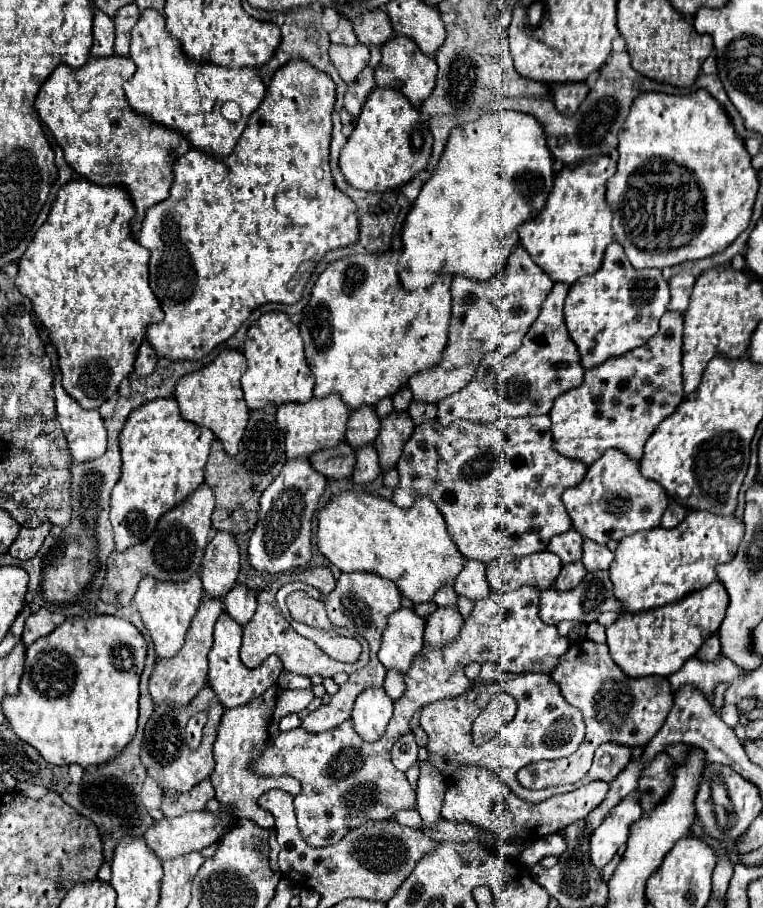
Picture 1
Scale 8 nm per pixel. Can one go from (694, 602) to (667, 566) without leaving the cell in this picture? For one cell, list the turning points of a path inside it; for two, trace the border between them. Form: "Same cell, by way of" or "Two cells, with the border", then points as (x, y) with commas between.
Two cells, with the border (623, 610), (627, 612), (642, 612), (661, 607), (662, 605), (669, 605), (683, 599), (688, 593), (699, 591), (717, 580)

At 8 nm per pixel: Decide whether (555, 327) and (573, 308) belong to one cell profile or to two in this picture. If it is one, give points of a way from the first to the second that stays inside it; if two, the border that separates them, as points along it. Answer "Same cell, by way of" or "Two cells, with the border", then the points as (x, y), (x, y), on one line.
Two cells, with the border (569, 286), (563, 306), (563, 316), (568, 333), (572, 341), (578, 346), (582, 367), (585, 370)

